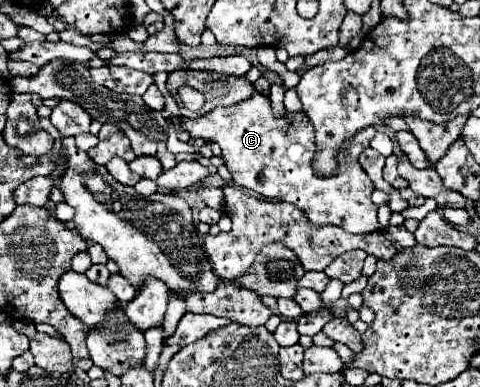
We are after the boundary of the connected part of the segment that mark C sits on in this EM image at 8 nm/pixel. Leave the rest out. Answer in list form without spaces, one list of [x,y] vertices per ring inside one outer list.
[[[256,90],[250,98],[238,104],[214,108],[194,120],[178,120],[186,126],[192,138],[204,138],[208,142],[216,142],[222,148],[234,184],[248,188],[268,200],[296,204],[316,226],[336,224],[352,234],[380,230],[380,224],[376,220],[378,206],[374,206],[374,202],[370,200],[374,186],[358,162],[358,156],[370,146],[370,140],[374,138],[376,126],[366,126],[356,138],[342,144],[337,156],[339,164],[336,178],[316,178],[310,168],[314,130],[304,112],[286,112],[284,116],[272,116],[270,98]]]

